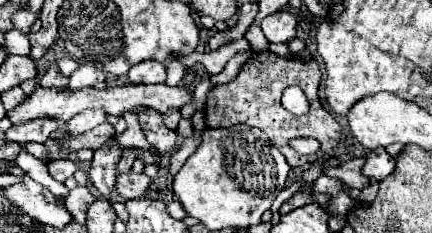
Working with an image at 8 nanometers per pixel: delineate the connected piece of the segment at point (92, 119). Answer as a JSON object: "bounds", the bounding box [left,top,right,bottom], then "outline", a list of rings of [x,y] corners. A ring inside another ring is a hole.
{"bounds":[66,109,106,133],"outline":[[[88,109],[84,113],[78,113],[76,117],[72,117],[66,125],[68,125],[68,133],[84,133],[88,129],[94,129],[100,123],[106,123],[106,111],[104,109]]]}

